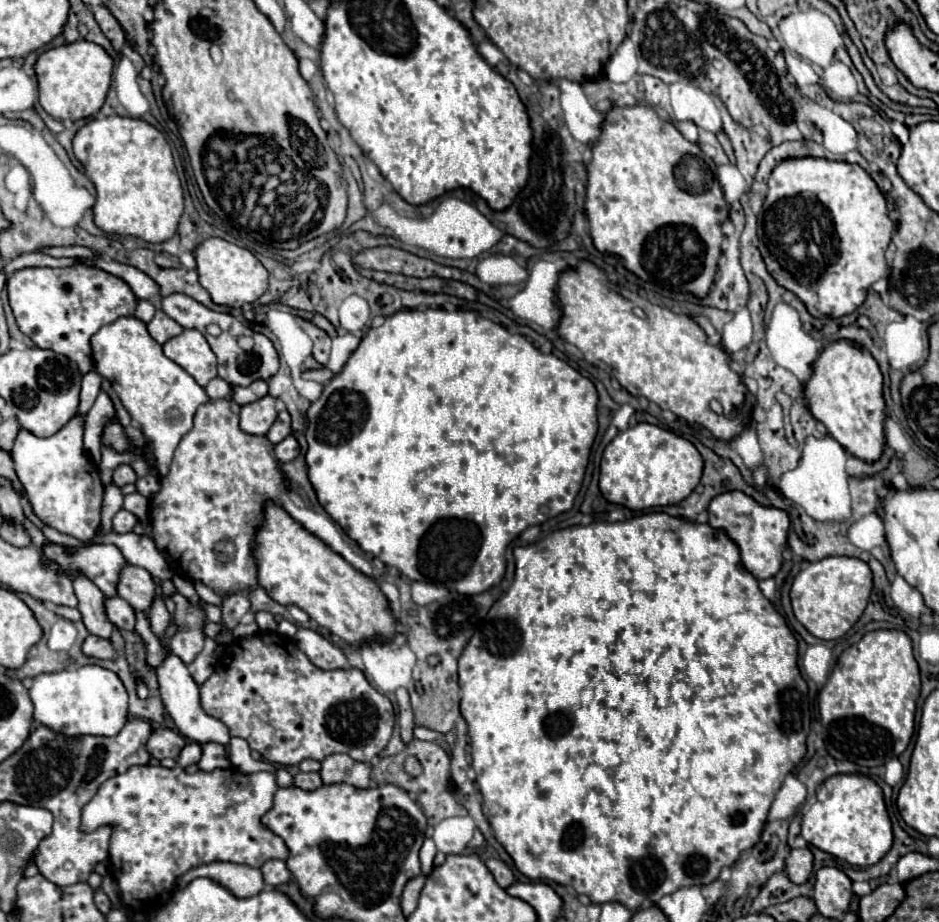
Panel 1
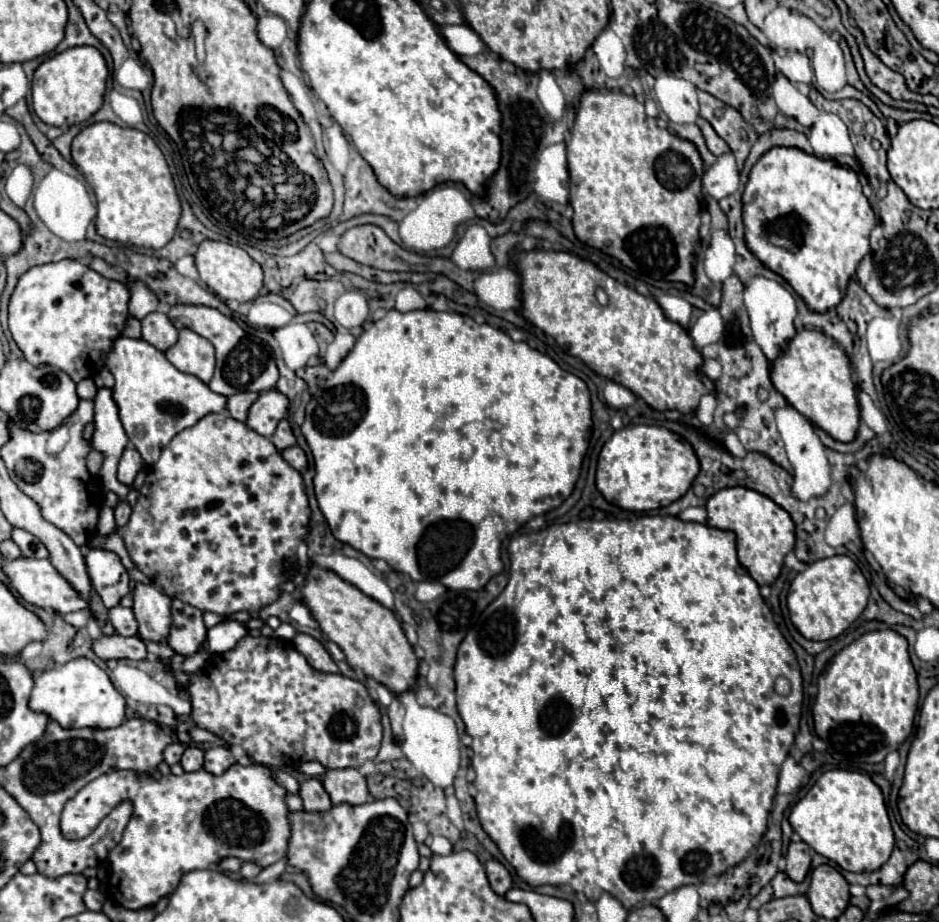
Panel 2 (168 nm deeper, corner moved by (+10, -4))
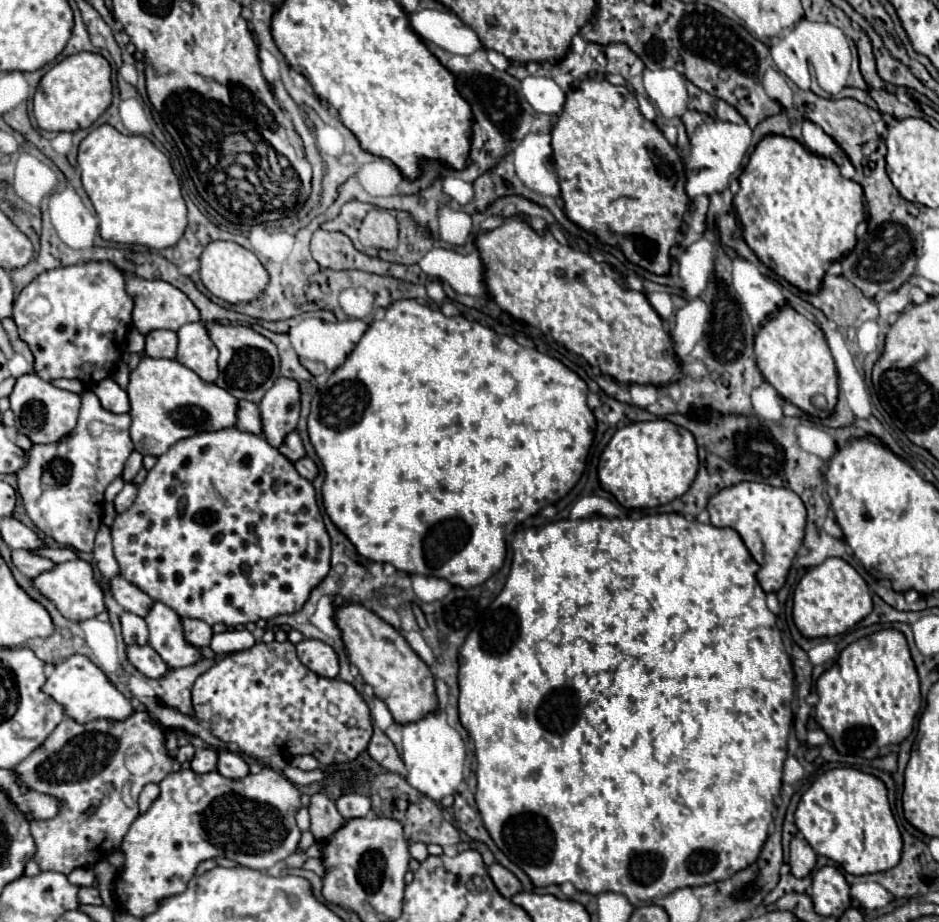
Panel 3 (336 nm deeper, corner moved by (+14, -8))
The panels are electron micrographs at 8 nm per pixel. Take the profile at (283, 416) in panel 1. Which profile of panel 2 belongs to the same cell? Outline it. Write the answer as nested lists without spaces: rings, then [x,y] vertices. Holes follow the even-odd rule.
[[[287,419],[279,421],[279,425],[277,425],[277,431],[275,431],[275,435],[271,437],[271,441],[275,443],[275,447],[277,447],[279,451],[285,451],[287,447],[293,447],[293,445],[297,445],[297,439],[295,439],[295,435],[293,435],[293,431],[291,431],[291,425],[289,425],[289,421],[287,421]]]

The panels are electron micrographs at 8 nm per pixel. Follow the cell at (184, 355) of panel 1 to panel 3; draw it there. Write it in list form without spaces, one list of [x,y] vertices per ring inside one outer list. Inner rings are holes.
[[[201,321],[183,325],[179,331],[179,349],[177,361],[191,371],[195,371],[203,381],[217,379],[217,347],[207,335],[207,329]]]

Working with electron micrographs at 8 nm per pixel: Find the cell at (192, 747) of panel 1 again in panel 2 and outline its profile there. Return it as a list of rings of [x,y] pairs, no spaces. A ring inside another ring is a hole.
[[[189,745],[183,753],[183,759],[181,759],[181,765],[185,771],[199,771],[203,769],[203,755],[205,751],[197,745]]]

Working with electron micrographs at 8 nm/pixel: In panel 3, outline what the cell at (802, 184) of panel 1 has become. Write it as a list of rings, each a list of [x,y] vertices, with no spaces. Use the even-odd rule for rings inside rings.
[[[769,135],[755,147],[739,185],[733,205],[747,245],[793,287],[817,293],[831,263],[855,249],[855,229],[865,219],[861,185],[841,177],[831,159],[819,157],[799,141],[779,135]],[[757,235],[765,239],[759,241]]]

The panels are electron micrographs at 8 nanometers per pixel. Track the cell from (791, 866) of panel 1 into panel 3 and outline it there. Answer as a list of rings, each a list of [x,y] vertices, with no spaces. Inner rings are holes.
[[[795,837],[791,841],[791,847],[789,847],[789,867],[791,867],[791,873],[797,879],[807,877],[811,873],[811,869],[815,867],[815,861],[817,861],[817,853],[813,851],[813,847],[805,839]]]

